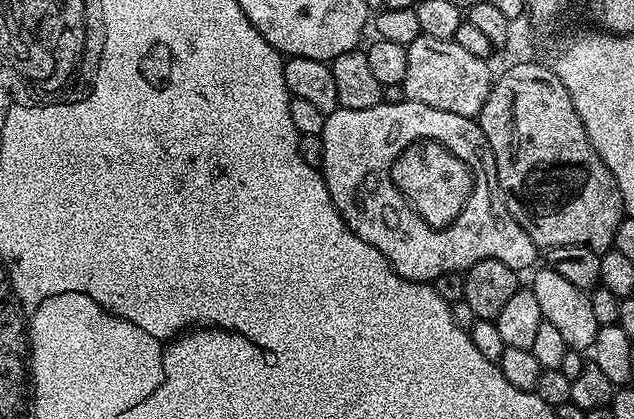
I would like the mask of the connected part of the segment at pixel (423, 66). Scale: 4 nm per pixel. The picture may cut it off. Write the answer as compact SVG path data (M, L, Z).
M430 36L415 38L415 42L407 45L407 74L405 75L405 90L407 100L414 100L423 106L431 106L435 110L447 110L447 114L459 114L470 118L480 117L483 102L487 102L487 94L493 88L495 72L489 69L489 60L475 58L468 50L463 50L456 40L440 40Z

